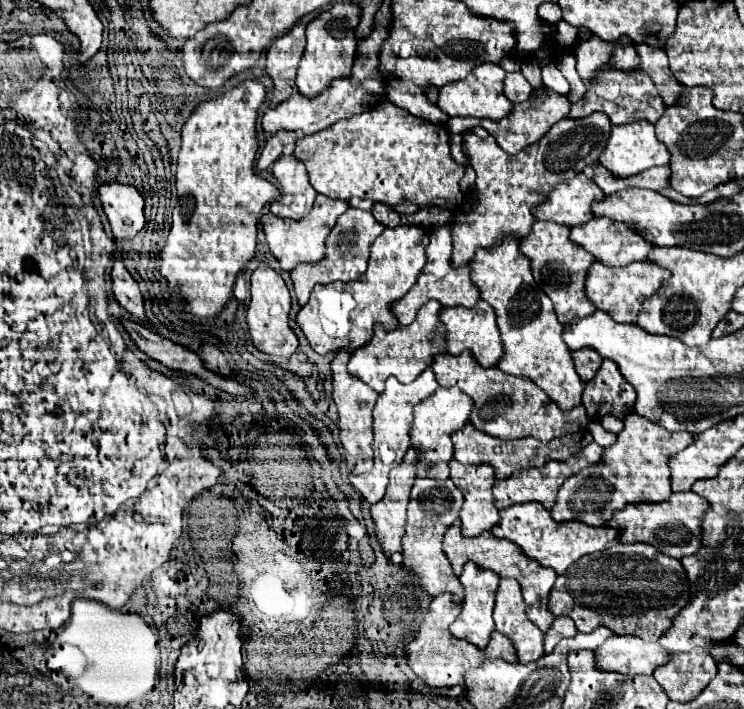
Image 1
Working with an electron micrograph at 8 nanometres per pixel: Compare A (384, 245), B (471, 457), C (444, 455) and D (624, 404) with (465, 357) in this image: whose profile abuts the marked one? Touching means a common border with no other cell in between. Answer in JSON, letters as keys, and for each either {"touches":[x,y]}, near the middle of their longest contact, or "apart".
{"A":"apart","B":{"touches":[489,433]},"C":{"touches":[464,393]},"D":{"touches":[586,411]}}

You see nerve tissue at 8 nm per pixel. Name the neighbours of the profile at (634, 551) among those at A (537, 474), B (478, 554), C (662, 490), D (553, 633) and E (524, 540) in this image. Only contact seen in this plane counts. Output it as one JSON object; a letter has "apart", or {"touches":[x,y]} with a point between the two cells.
{"A":"apart","B":{"touches":[549,595]},"C":"apart","D":{"touches":[570,617]},"E":{"touches":[590,553]}}

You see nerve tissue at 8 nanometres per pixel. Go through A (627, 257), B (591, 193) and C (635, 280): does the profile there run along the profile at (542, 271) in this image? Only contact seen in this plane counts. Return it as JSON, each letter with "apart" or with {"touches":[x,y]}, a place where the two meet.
{"A":{"touches":[581,245]},"B":{"touches":[554,222]},"C":{"touches":[584,288]}}

